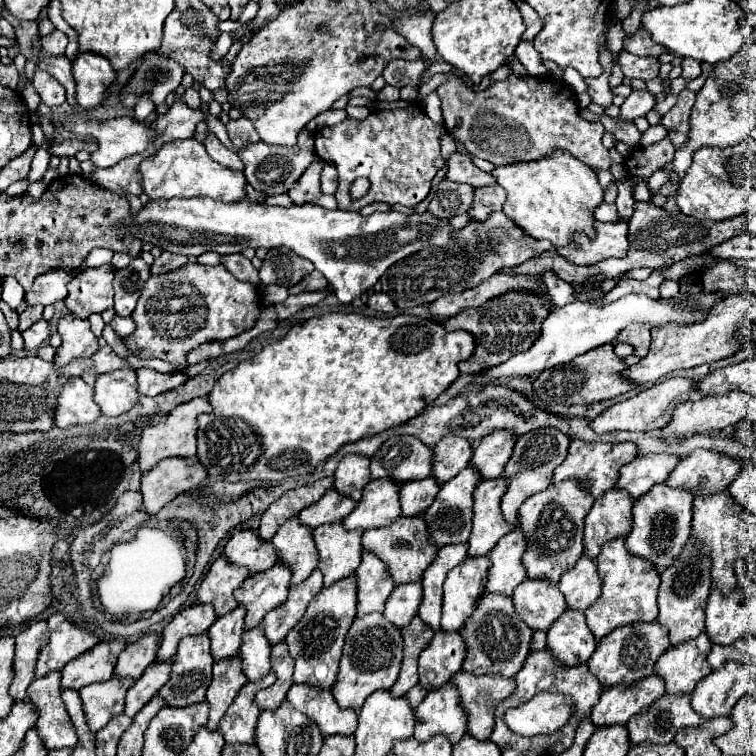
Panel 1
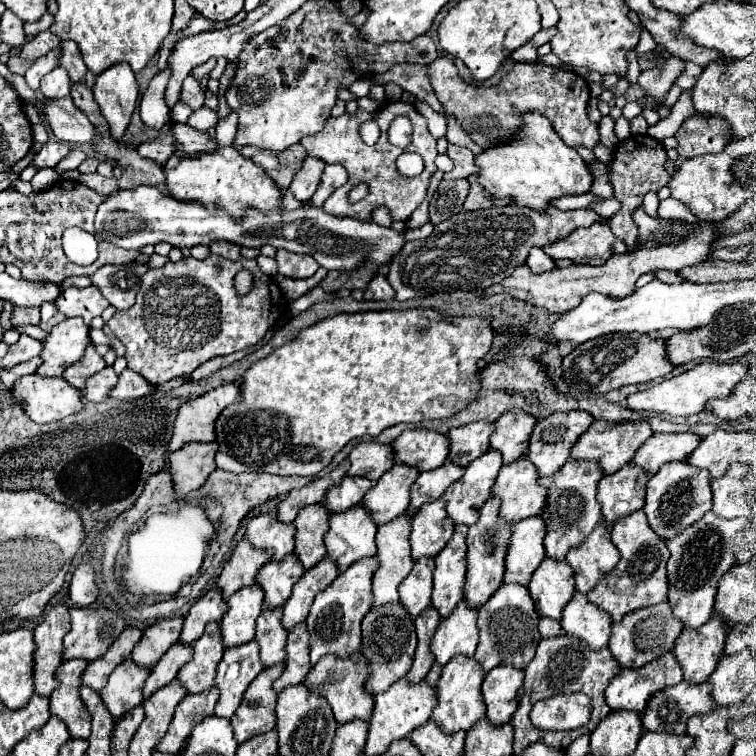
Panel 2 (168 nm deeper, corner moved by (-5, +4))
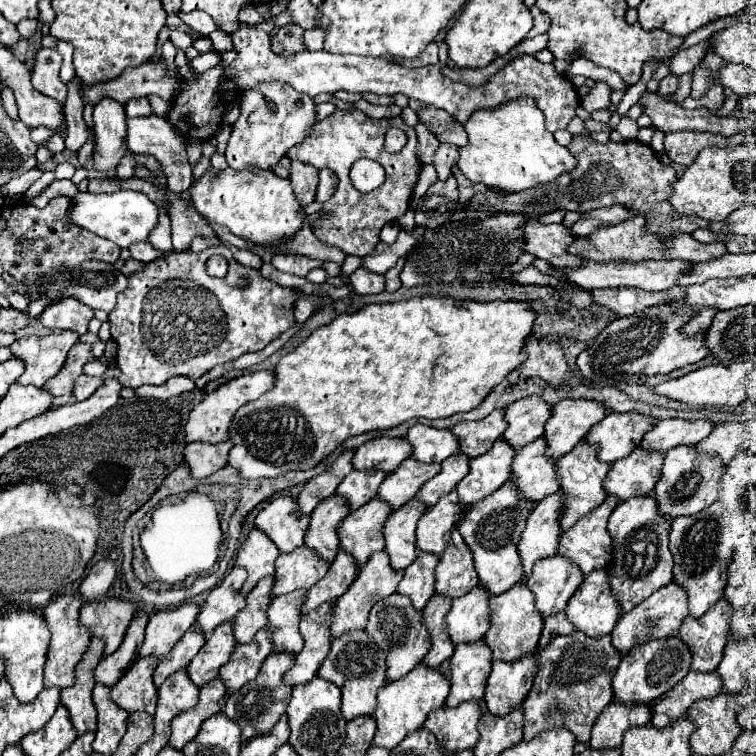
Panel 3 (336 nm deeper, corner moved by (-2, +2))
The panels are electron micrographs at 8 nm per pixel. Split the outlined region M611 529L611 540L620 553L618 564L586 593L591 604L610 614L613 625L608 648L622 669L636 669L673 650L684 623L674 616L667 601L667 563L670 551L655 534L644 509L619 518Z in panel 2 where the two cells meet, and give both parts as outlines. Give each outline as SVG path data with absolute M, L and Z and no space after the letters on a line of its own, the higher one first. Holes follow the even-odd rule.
M644 509L633 512L625 518L619 518L610 529L613 545L620 553L618 564L585 596L591 604L608 612L613 623L616 623L629 612L667 601L669 589L667 563L671 554L665 541L652 530Z
M668 601L645 606L625 614L619 622L613 623L608 648L622 669L636 669L653 662L666 651L673 650L677 638L684 630L684 623L674 616Z

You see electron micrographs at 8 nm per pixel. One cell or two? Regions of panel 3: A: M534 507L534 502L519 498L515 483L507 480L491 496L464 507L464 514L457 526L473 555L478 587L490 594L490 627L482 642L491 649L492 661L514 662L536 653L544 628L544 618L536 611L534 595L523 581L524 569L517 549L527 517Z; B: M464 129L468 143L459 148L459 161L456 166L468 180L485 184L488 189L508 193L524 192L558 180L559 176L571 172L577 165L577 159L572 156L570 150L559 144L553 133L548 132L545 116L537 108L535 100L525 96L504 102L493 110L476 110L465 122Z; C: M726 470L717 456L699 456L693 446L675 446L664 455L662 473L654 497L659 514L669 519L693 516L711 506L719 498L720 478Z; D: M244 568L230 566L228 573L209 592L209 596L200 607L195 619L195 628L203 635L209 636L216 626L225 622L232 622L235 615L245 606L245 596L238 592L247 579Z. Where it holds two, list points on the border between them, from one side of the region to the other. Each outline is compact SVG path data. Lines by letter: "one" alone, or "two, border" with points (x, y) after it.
A: two, border (522, 581), (515, 583), (503, 593), (490, 596)
B: one
C: one
D: one

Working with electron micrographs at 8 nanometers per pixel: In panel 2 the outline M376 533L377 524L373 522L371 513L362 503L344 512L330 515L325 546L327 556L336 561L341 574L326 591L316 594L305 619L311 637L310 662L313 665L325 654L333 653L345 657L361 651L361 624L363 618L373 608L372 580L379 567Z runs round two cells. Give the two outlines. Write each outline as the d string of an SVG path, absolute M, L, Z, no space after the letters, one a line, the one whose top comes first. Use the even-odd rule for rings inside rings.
M362 503L344 512L331 513L325 536L327 556L336 561L339 572L354 562L377 555L377 524Z
M377 555L354 562L345 572L330 584L326 591L320 591L314 597L314 603L305 619L311 637L310 662L315 665L325 654L337 654L345 657L361 651L363 618L373 608L374 595L372 580L378 571Z

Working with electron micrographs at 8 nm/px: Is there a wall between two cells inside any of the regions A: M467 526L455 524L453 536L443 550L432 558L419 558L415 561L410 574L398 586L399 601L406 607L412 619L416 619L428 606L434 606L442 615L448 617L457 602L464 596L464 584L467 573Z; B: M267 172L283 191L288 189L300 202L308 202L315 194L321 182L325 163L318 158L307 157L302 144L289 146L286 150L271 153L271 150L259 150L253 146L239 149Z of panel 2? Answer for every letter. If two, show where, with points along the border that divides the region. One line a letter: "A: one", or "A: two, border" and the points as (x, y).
A: two, border (434, 557), (432, 581), (431, 604)
B: two, border (307, 157), (295, 172), (287, 188)

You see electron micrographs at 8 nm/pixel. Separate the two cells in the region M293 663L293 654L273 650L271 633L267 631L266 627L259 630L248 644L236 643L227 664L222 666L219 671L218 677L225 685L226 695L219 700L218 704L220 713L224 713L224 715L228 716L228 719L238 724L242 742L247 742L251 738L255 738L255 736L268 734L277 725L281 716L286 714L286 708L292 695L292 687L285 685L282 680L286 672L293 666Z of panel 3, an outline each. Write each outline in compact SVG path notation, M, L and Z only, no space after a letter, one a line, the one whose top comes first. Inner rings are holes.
M266 627L259 630L248 644L236 643L227 664L220 668L218 675L226 688L226 695L218 702L220 713L224 713L229 695L254 680L273 651L271 633Z
M273 651L261 666L257 677L229 695L224 715L238 724L242 742L247 742L255 736L268 734L277 725L281 716L286 714L286 708L292 695L292 687L285 685L282 680L286 672L293 666L293 663L293 654Z

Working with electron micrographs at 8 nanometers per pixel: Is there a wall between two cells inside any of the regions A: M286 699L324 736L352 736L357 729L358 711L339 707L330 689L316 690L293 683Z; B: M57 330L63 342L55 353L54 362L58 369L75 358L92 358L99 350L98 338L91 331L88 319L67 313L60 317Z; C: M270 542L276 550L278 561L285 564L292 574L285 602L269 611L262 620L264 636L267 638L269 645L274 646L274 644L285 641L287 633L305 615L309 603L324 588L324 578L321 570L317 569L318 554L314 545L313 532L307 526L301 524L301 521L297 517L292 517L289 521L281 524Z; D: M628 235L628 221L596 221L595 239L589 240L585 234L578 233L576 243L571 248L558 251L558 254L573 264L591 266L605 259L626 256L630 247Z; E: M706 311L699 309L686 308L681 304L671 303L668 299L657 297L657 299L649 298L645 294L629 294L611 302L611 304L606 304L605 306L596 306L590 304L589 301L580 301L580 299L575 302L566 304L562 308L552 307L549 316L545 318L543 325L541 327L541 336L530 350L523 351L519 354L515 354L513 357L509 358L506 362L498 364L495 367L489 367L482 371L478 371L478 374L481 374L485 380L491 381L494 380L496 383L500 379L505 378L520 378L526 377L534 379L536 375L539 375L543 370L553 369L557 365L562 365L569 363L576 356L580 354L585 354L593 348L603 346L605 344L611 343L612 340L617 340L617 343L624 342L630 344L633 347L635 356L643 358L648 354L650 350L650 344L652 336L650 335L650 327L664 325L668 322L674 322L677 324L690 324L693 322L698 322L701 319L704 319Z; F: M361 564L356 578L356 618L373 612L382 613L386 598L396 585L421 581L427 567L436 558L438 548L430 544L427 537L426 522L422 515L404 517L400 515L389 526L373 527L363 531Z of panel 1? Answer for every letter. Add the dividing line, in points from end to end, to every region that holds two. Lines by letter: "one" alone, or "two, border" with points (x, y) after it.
A: one
B: one
C: two, border (316, 567), (302, 581), (290, 585)
D: one
E: two, border (649, 327), (645, 323), (634, 321), (627, 324), (617, 334), (616, 338)
F: two, border (365, 552), (372, 552), (385, 565), (386, 572), (395, 585)

